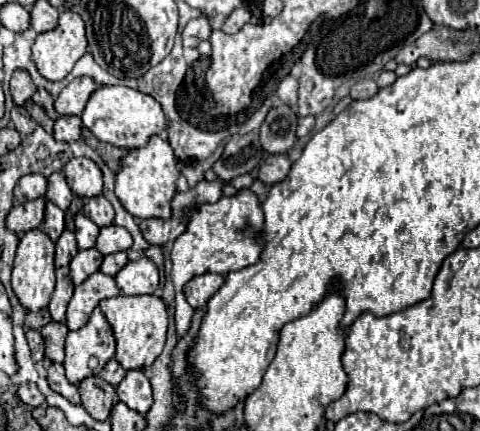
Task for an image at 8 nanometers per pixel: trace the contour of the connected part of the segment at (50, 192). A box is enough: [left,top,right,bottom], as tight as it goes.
[45,171,73,211]

